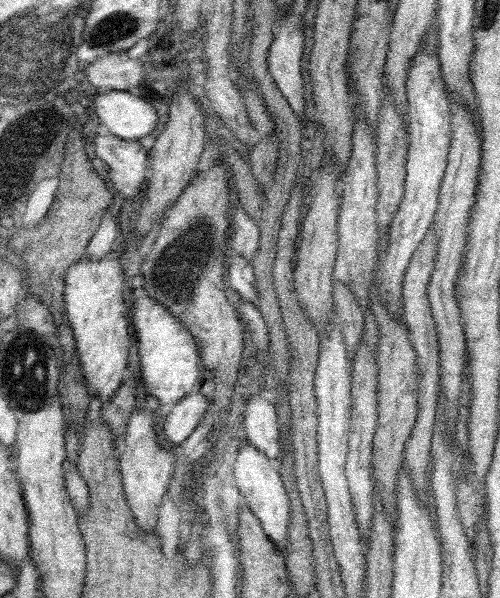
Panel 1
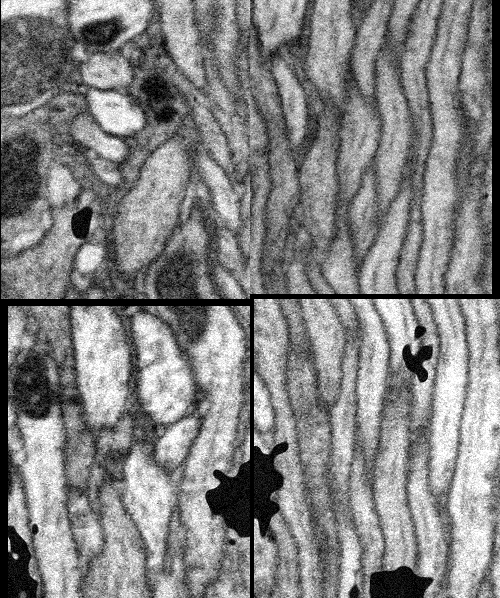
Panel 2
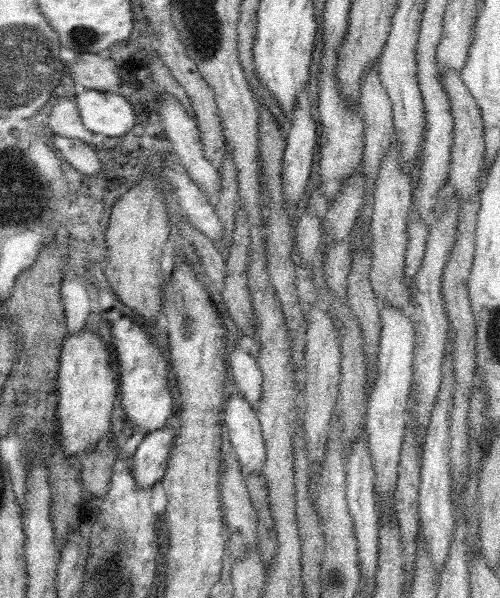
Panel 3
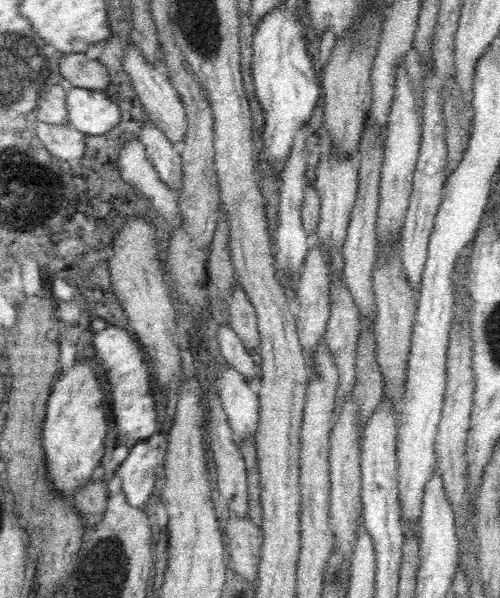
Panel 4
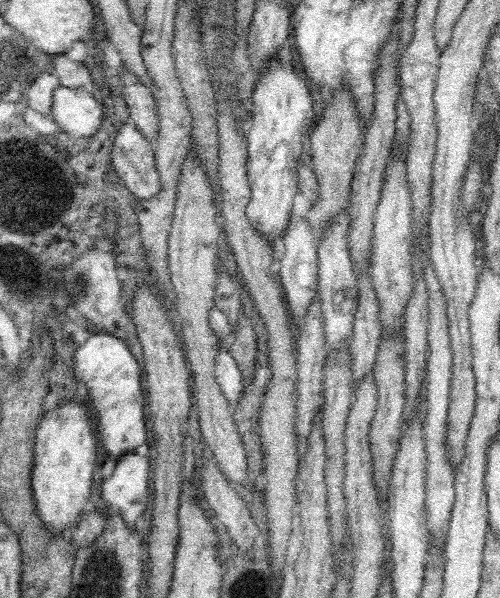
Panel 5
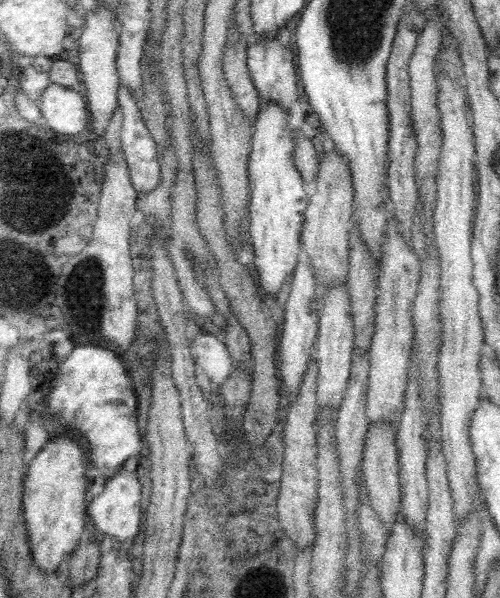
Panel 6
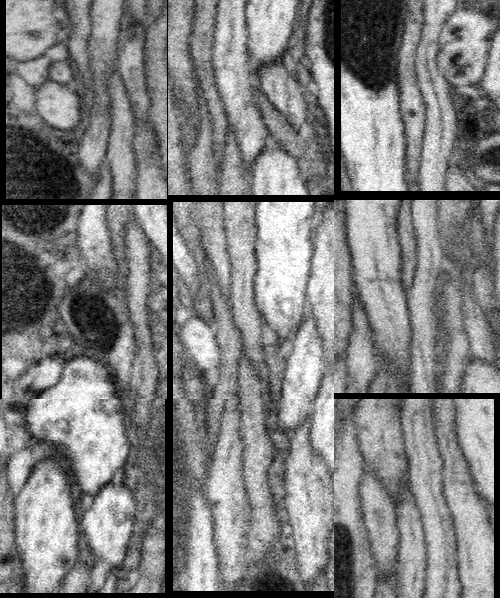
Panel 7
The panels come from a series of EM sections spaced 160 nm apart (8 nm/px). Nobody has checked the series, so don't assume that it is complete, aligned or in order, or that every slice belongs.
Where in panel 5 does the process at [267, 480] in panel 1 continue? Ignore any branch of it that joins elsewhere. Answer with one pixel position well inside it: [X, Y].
[228, 377]

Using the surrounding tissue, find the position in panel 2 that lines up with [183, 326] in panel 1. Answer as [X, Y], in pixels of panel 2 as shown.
[191, 332]

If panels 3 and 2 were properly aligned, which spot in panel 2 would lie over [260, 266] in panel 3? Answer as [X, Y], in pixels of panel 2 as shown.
[252, 261]

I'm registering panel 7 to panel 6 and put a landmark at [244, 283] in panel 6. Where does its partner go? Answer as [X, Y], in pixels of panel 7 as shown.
[250, 286]

